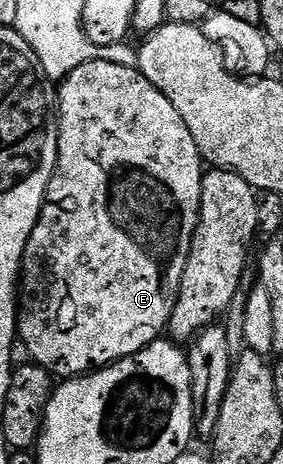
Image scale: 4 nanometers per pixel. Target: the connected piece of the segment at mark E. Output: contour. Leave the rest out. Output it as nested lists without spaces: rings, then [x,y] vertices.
[[[89,62],[62,79],[58,90],[58,164],[46,189],[46,200],[42,203],[36,228],[32,228],[20,271],[17,337],[28,344],[30,357],[37,365],[59,379],[76,378],[111,366],[113,362],[132,356],[163,337],[176,308],[190,245],[198,227],[203,173],[204,159],[196,140],[192,140],[192,132],[188,132],[188,124],[184,124],[180,112],[172,108],[170,101],[138,69],[111,62]]]

